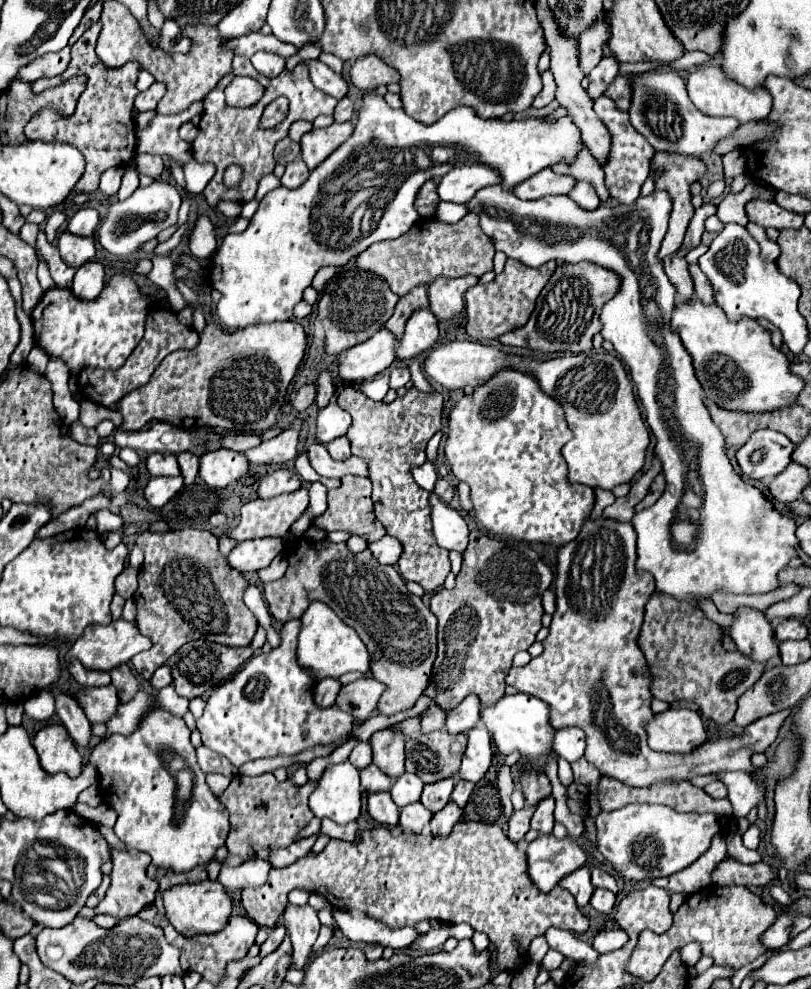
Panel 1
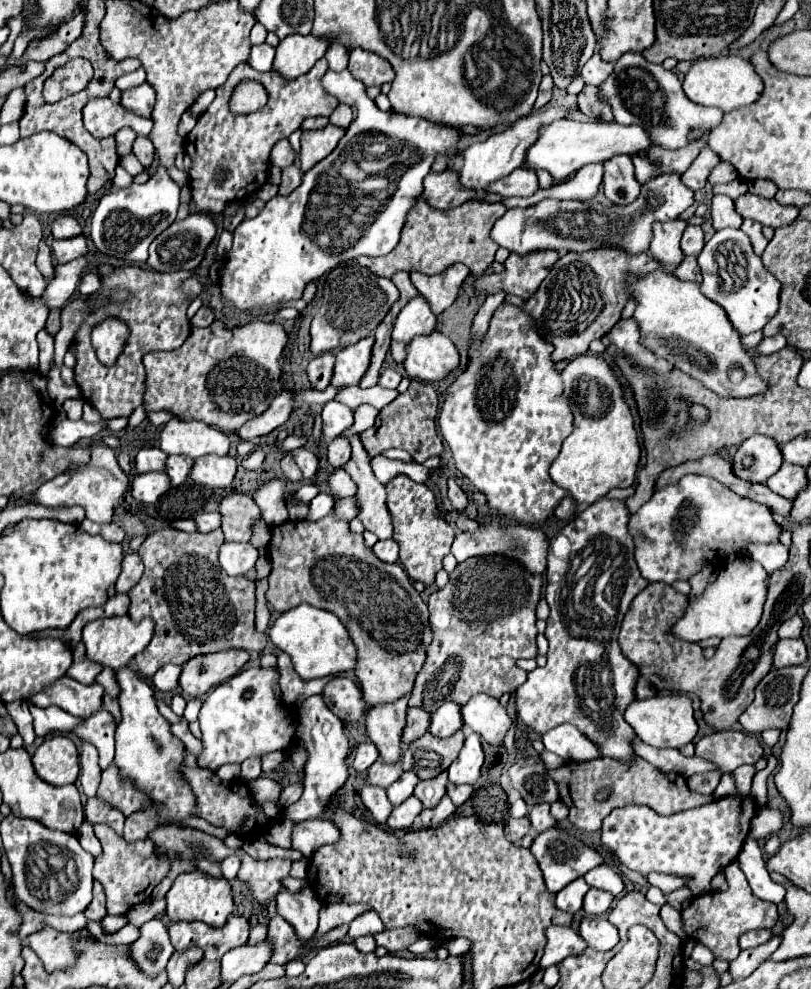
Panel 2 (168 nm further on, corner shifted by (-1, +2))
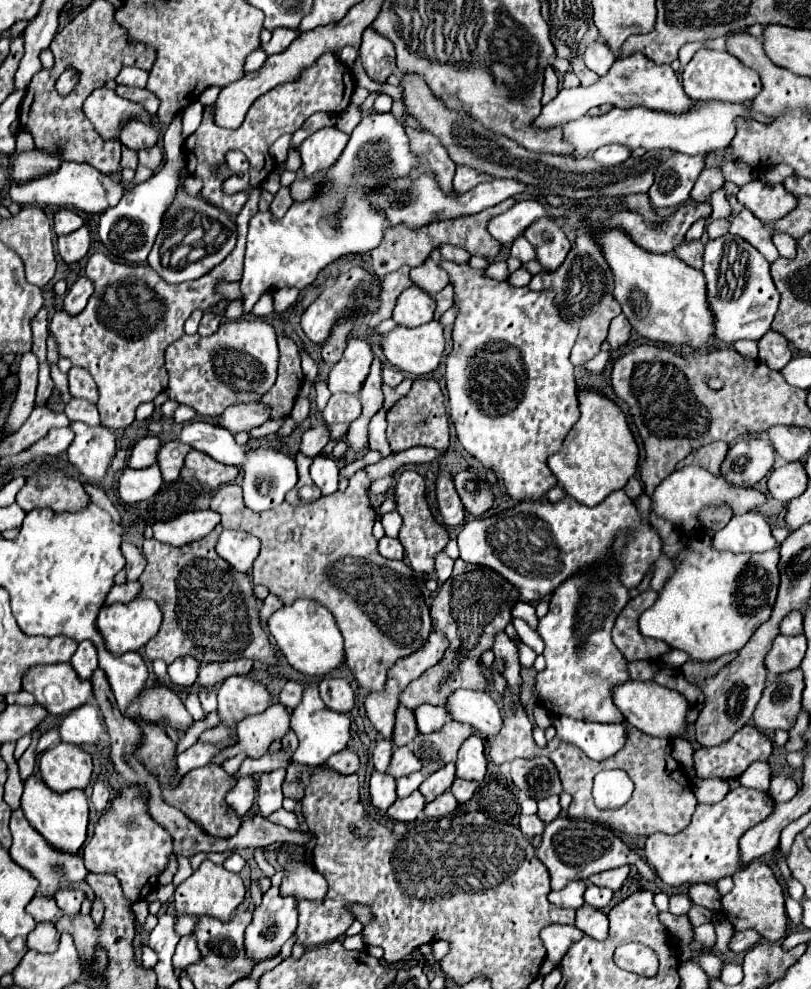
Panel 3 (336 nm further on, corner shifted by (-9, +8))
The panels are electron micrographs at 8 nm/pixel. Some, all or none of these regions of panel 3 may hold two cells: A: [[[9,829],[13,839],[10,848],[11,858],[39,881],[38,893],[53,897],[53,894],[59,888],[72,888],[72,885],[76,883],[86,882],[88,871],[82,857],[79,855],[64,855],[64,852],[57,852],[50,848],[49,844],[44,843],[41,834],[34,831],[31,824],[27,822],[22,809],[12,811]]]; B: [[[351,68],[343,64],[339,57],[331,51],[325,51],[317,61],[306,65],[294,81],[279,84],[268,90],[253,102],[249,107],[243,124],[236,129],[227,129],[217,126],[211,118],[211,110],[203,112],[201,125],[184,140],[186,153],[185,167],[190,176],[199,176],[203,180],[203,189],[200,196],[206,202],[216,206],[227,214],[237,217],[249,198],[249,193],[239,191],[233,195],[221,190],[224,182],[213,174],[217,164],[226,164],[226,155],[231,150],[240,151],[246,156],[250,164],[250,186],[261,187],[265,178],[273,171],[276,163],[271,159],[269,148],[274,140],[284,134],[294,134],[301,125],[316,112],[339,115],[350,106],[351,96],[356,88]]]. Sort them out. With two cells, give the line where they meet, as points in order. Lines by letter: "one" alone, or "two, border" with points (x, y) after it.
A: one
B: one

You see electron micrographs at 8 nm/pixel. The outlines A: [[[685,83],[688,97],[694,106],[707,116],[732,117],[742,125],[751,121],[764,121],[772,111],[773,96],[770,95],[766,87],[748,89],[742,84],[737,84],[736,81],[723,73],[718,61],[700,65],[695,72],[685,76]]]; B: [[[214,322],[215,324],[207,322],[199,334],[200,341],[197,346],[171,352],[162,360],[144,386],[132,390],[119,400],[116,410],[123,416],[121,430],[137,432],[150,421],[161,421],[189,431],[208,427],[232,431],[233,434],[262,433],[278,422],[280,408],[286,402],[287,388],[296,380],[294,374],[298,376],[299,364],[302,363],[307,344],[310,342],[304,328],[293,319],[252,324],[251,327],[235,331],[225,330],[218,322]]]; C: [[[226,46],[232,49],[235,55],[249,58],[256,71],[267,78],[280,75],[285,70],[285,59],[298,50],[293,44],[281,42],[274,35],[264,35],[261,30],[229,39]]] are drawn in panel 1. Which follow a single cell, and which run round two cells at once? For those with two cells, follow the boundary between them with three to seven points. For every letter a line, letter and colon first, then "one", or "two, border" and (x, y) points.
A: one
B: one
C: two, border (250, 58), (258, 50), (267, 50), (273, 51), (284, 59)

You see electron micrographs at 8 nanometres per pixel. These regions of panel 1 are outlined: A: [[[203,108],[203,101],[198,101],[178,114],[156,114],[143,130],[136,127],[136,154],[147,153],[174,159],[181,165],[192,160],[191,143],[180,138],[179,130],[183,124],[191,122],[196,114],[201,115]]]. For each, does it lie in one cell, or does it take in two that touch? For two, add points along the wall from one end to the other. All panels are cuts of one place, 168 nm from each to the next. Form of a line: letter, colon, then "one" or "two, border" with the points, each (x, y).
A: one

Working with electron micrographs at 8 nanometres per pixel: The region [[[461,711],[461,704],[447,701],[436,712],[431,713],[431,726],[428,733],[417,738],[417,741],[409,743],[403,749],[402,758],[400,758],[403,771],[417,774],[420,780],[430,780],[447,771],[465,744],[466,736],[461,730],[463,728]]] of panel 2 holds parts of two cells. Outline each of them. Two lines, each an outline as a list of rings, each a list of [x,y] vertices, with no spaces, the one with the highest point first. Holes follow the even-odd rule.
[[[444,702],[439,709],[431,713],[431,726],[428,733],[437,738],[449,738],[463,728],[462,705],[458,702]]]
[[[462,730],[452,734],[449,738],[437,738],[437,736],[426,733],[417,741],[409,743],[403,749],[400,758],[403,771],[411,771],[420,780],[430,780],[447,771],[449,765],[457,756],[463,744],[465,734]]]

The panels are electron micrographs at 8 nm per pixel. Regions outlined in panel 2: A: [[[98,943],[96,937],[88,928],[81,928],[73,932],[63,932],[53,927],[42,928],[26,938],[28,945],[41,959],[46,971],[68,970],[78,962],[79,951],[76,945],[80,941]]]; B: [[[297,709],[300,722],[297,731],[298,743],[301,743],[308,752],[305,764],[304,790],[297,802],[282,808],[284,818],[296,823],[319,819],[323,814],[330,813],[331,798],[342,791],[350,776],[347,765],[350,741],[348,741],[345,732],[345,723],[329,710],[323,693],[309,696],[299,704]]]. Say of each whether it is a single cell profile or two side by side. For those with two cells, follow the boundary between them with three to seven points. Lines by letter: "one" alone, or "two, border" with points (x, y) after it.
A: one
B: one

